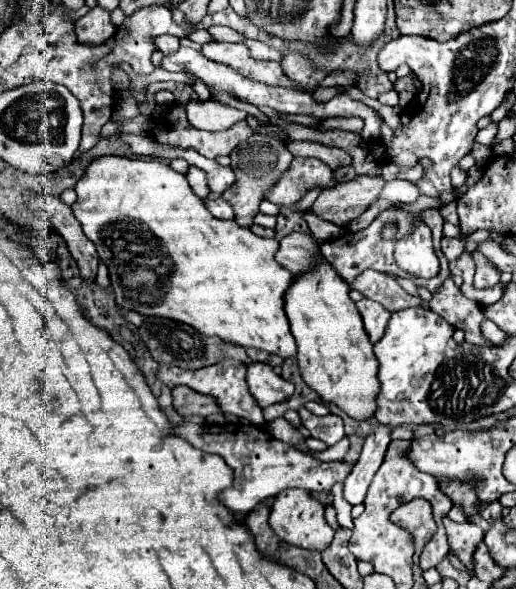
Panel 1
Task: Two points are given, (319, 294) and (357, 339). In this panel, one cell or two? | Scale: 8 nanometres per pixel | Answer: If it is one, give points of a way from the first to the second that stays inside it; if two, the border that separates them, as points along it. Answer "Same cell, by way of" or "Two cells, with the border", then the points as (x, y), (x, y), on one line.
Same cell, by way of (337, 306), (356, 334)

